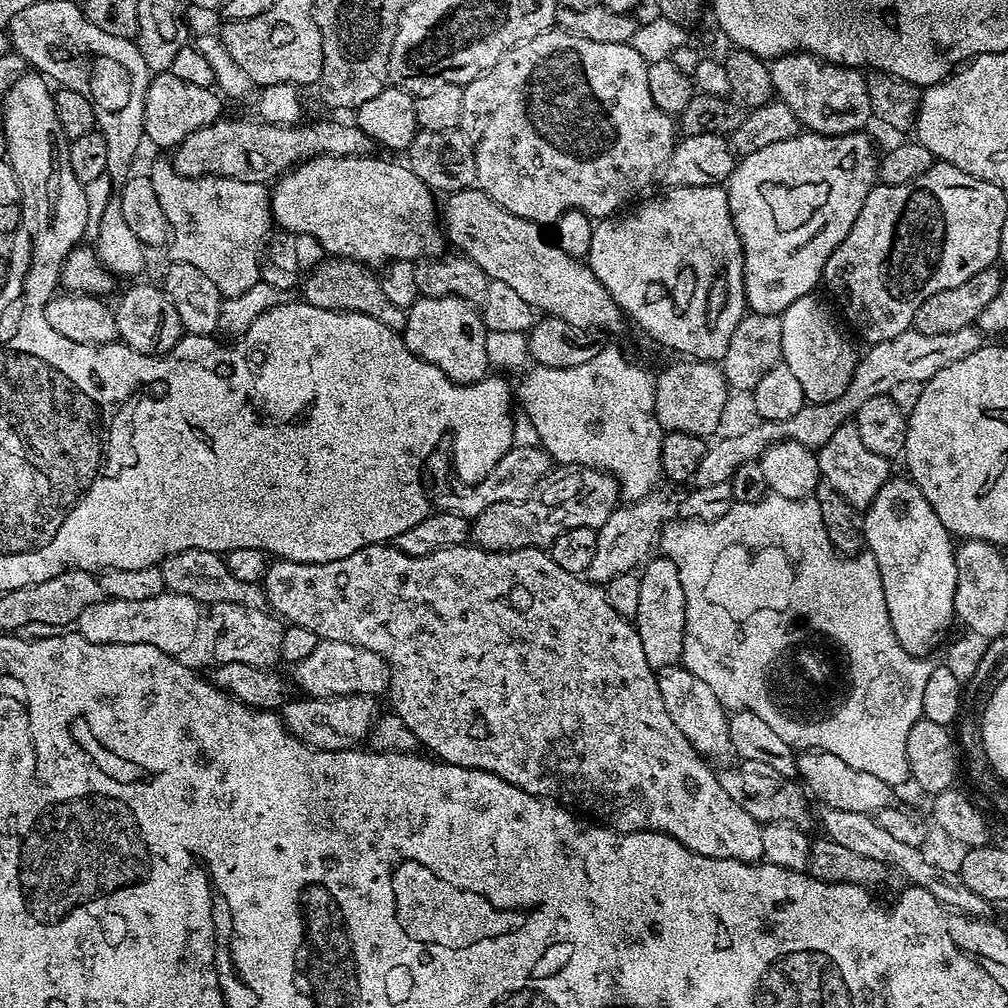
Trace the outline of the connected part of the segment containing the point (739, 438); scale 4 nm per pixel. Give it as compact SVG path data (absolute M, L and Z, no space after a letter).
M975 326L954 330L950 334L922 334L909 330L873 344L867 349L869 352L865 356L863 353L857 359L854 374L846 390L842 390L838 398L821 404L808 402L802 410L798 410L798 414L794 414L794 418L756 422L753 428L748 428L745 432L736 432L733 436L721 435L713 439L706 454L702 454L702 462L698 462L698 470L692 476L691 483L698 488L729 483L738 466L751 460L759 461L760 455L780 440L793 440L807 448L819 450L823 444L830 442L831 435L834 430L838 430L840 424L851 421L856 412L862 410L863 404L869 398L889 395L894 386L898 386L898 382L924 382L934 378L938 370L946 370L946 366L966 358L966 354L974 354L974 350L985 347L985 344L985 333Z

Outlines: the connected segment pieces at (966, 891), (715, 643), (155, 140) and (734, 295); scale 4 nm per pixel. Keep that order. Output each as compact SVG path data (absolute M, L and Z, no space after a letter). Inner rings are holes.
M821 807L820 824L824 827L823 835L829 840L838 842L838 846L847 846L854 854L862 854L866 858L874 858L878 862L888 865L889 869L901 872L908 879L907 883L913 888L921 888L934 898L938 898L940 904L954 912L960 912L963 916L975 916L977 918L991 917L993 905L986 898L974 894L966 882L962 882L959 871L948 868L939 868L936 864L924 860L923 847L915 848L906 846L906 842L897 842L890 838L890 833L878 826L875 815L858 810L838 810L837 808Z
M765 494L759 500L749 504L733 503L732 509L726 514L722 514L722 518L717 520L679 519L673 519L664 525L658 541L658 548L663 555L669 556L674 564L678 566L678 574L682 574L682 590L686 590L686 630L684 631L683 667L688 668L690 674L702 678L702 682L706 682L706 686L710 686L710 690L718 697L718 702L722 702L724 709L758 714L758 718L762 718L762 722L766 722L766 726L770 726L770 730L774 730L774 734L778 734L778 738L782 738L782 742L786 742L792 749L815 750L826 754L834 754L837 758L842 758L842 762L846 762L846 766L854 766L854 770L866 770L866 774L874 774L874 778L882 778L882 782L893 786L899 786L904 779L907 781L910 773L908 771L908 759L906 758L906 738L910 738L910 726L914 726L914 722L918 722L922 718L922 693L926 690L926 681L930 678L934 664L933 661L930 662L931 659L922 656L911 656L909 652L902 650L902 646L890 626L890 614L886 610L886 598L882 590L882 574L878 570L878 562L873 558L872 553L865 550L858 556L849 556L847 558L841 556L830 542L828 531L822 522L822 510L818 510L818 502L815 498L795 500L794 498L782 498L781 496Z
M171 70L153 75L146 90L144 107L144 135L147 143L157 144L160 148L175 149L177 144L194 130L210 126L221 119L225 101L215 87L193 86L191 82L182 82ZM221 100L221 101L220 101Z
M721 185L714 186L678 186L665 187L661 196L652 196L641 202L637 208L629 207L615 216L605 216L593 227L590 238L590 250L586 263L598 280L606 286L621 311L628 315L644 330L652 340L657 340L664 348L672 352L680 352L681 357L693 360L723 361L726 346L730 346L730 334L734 334L734 326L746 315L744 303L744 247L740 241L738 230L732 221L727 191Z

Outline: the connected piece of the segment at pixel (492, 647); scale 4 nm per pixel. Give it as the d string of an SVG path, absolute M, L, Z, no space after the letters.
M391 543L371 544L334 562L303 564L273 559L264 575L262 587L268 599L268 608L288 624L306 626L306 630L314 630L318 638L350 642L366 650L374 650L374 654L383 658L390 670L387 695L392 696L391 711L402 718L404 725L416 735L417 745L425 744L429 748L427 751L435 754L443 763L489 772L535 796L556 798L559 792L564 792L562 800L569 809L579 810L617 832L661 832L682 842L682 846L694 850L694 854L702 854L706 858L726 858L754 864L763 857L762 825L750 818L750 814L746 814L746 810L742 810L742 806L738 806L738 802L734 802L734 798L722 790L719 775L708 769L711 768L709 761L696 753L694 746L686 742L682 730L670 722L670 714L666 714L666 706L662 702L657 673L650 662L646 662L642 638L638 638L633 621L620 616L618 610L610 606L608 593L601 585L593 584L583 575L575 576L562 570L562 566L558 566L547 551L523 548L509 552L487 552L485 548L466 543L434 550L434 554L411 556L402 554L402 550Z

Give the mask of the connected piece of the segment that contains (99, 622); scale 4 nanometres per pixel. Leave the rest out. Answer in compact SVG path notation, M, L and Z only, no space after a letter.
M165 590L154 598L142 598L142 602L107 598L94 602L78 614L74 628L82 638L95 644L145 644L180 658L185 655L183 652L191 650L200 632L200 612L201 605L194 598Z

